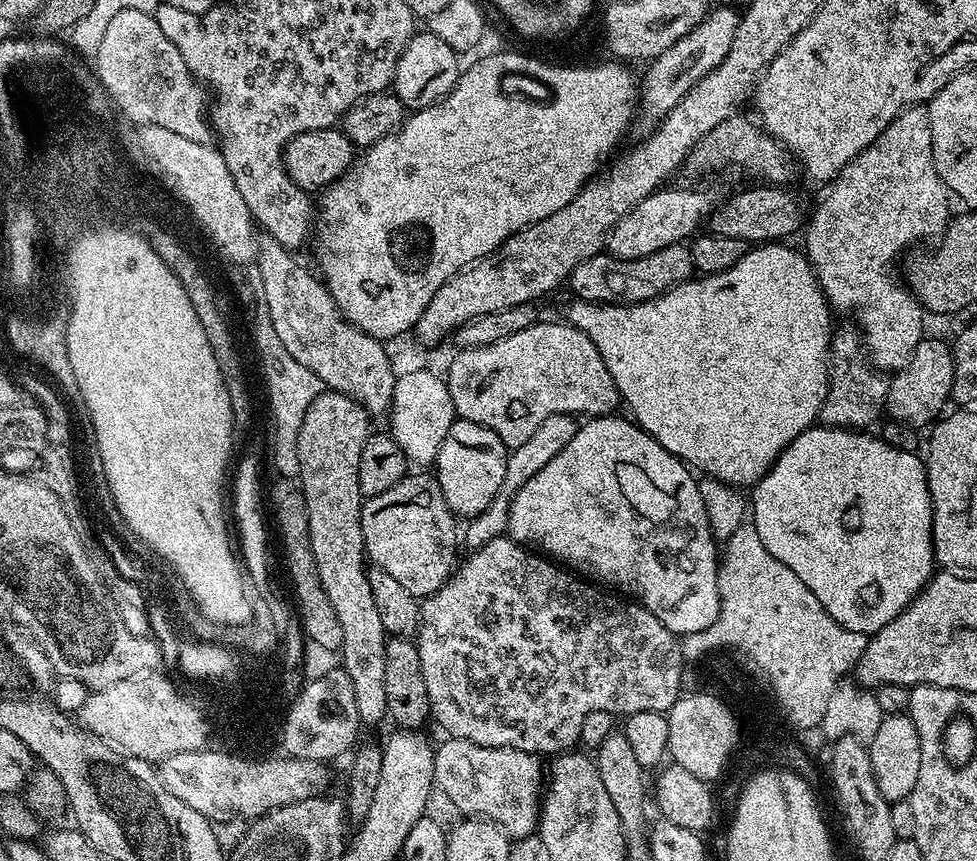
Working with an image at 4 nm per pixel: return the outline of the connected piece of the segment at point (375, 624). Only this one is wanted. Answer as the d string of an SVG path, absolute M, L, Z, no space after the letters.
M324 390L317 395L312 404L304 409L304 419L300 421L300 431L296 433L296 463L298 465L298 484L302 489L302 495L306 506L308 507L308 525L310 526L310 542L314 550L314 562L318 566L318 574L322 582L323 589L326 590L326 596L330 598L330 604L334 606L334 614L338 614L338 626L342 626L342 657L344 656L343 671L348 677L348 681L352 684L354 690L354 702L358 706L358 714L360 715L361 725L380 724L386 720L388 716L388 702L386 700L386 633L382 626L382 617L378 614L378 606L374 603L374 590L370 590L370 582L368 581L368 572L366 565L366 553L364 550L364 539L362 538L362 522L360 521L360 509L362 507L362 497L360 487L358 486L358 464L360 455L362 454L362 446L366 446L370 435L368 429L369 413L357 400L351 400L348 396L343 396L340 392Z

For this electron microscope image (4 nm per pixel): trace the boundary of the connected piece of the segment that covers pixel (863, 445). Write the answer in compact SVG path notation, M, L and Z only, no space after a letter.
M813 426L807 432L793 442L789 448L781 452L770 471L760 479L760 483L755 485L756 492L756 520L754 527L758 538L810 590L814 590L814 598L822 602L824 609L833 617L836 623L842 625L851 632L863 632L865 634L875 634L884 627L885 624L895 620L923 590L925 584L934 575L934 553L932 551L932 495L928 489L928 473L923 459L919 460L916 452L903 452L894 450L883 438L871 440L868 434L860 430L849 430L846 428L829 428L827 426Z

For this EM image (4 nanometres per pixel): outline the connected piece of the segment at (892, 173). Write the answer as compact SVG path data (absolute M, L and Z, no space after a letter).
M920 106L904 109L869 148L859 152L838 173L836 179L831 181L831 188L832 193L817 206L816 213L813 216L811 213L807 221L803 251L812 264L824 297L828 299L829 308L837 313L849 312L857 320L855 323L862 343L870 353L871 363L884 374L902 372L914 358L920 341L925 339L926 309L903 283L895 284L887 276L888 267L903 248L910 247L923 236L939 237L950 223L950 193L934 166L927 111Z

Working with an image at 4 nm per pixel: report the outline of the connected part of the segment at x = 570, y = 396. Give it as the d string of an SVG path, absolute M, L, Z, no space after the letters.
M537 322L490 346L460 348L457 353L446 371L446 383L457 417L494 430L509 450L522 446L542 426L542 422L546 422L546 418L572 416L576 412L581 412L584 418L604 418L609 415L607 412L622 404L620 391L614 386L614 378L610 378L610 370L606 370L606 362L602 362L602 354L598 354L594 342L566 322Z

